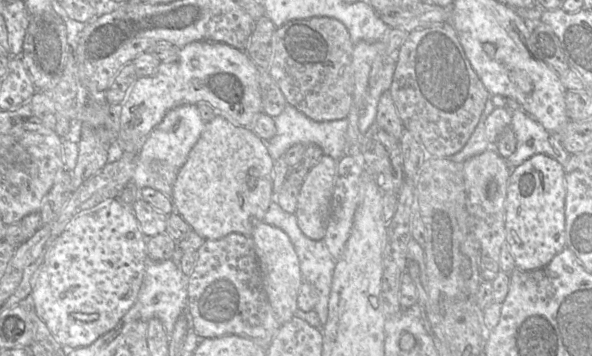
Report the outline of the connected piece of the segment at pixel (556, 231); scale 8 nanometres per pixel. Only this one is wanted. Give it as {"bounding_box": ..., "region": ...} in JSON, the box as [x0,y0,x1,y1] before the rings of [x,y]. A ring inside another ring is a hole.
{"bounding_box":[505,154,566,271],"region":[[[536,154],[512,168],[505,201],[506,243],[516,268],[532,271],[545,267],[566,247],[566,184],[564,167],[554,158]]]}

